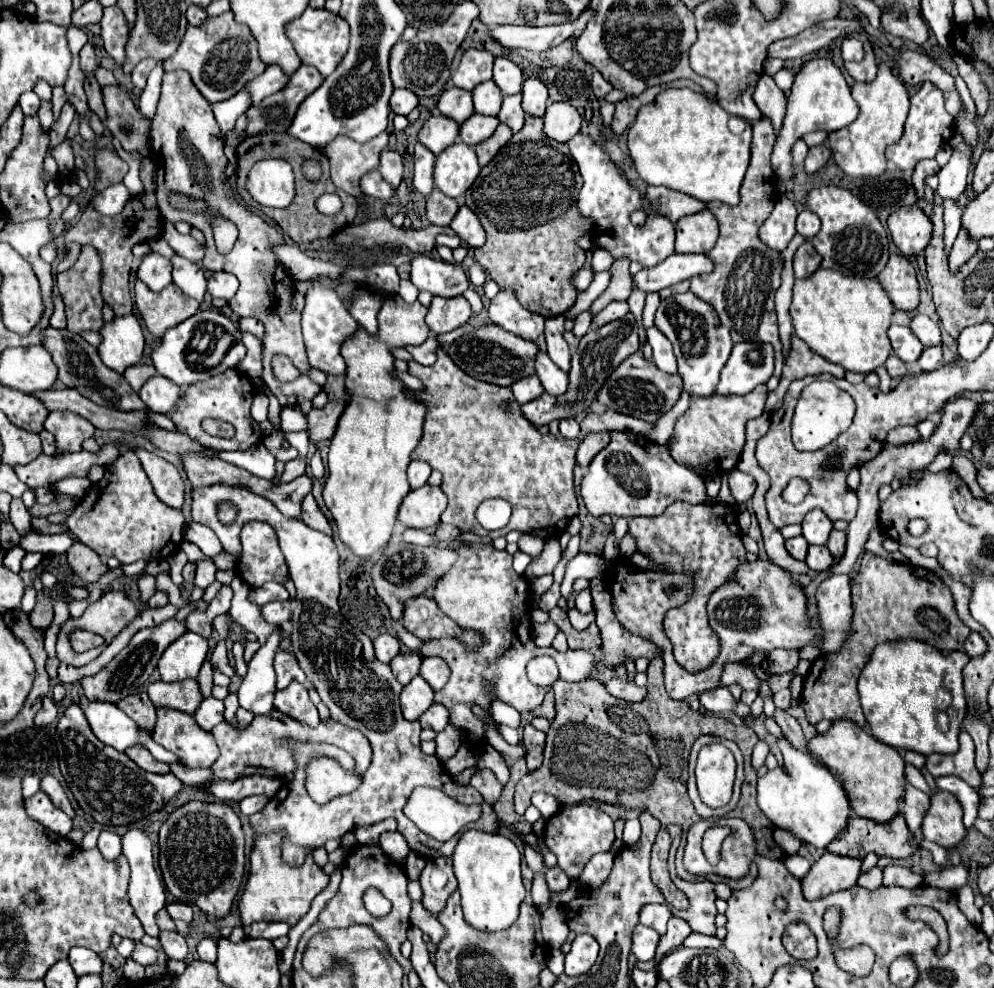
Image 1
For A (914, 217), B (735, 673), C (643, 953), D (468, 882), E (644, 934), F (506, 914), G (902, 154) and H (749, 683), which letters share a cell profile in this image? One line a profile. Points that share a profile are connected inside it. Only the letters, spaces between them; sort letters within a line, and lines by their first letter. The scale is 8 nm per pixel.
A
B H
C E
D F
G

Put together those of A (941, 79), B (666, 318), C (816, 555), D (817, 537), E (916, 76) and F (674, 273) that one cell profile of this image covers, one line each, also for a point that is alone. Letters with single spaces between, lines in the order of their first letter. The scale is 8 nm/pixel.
A E
B
C
D
F

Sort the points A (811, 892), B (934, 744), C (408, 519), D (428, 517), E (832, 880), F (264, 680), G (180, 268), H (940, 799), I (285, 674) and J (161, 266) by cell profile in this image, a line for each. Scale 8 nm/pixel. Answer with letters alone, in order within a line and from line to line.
A E
B
C D
F
G
H
I
J

